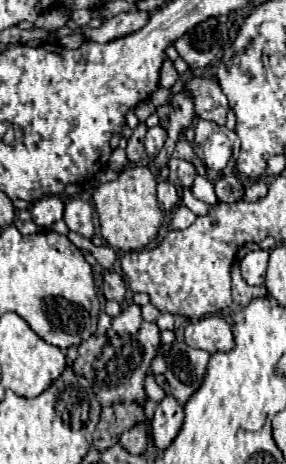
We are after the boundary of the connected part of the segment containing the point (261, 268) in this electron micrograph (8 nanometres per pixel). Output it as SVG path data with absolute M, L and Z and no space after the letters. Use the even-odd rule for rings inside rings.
M252 250L240 260L240 270L242 278L250 286L262 286L264 276L266 276L266 266L268 266L268 252L266 250Z

